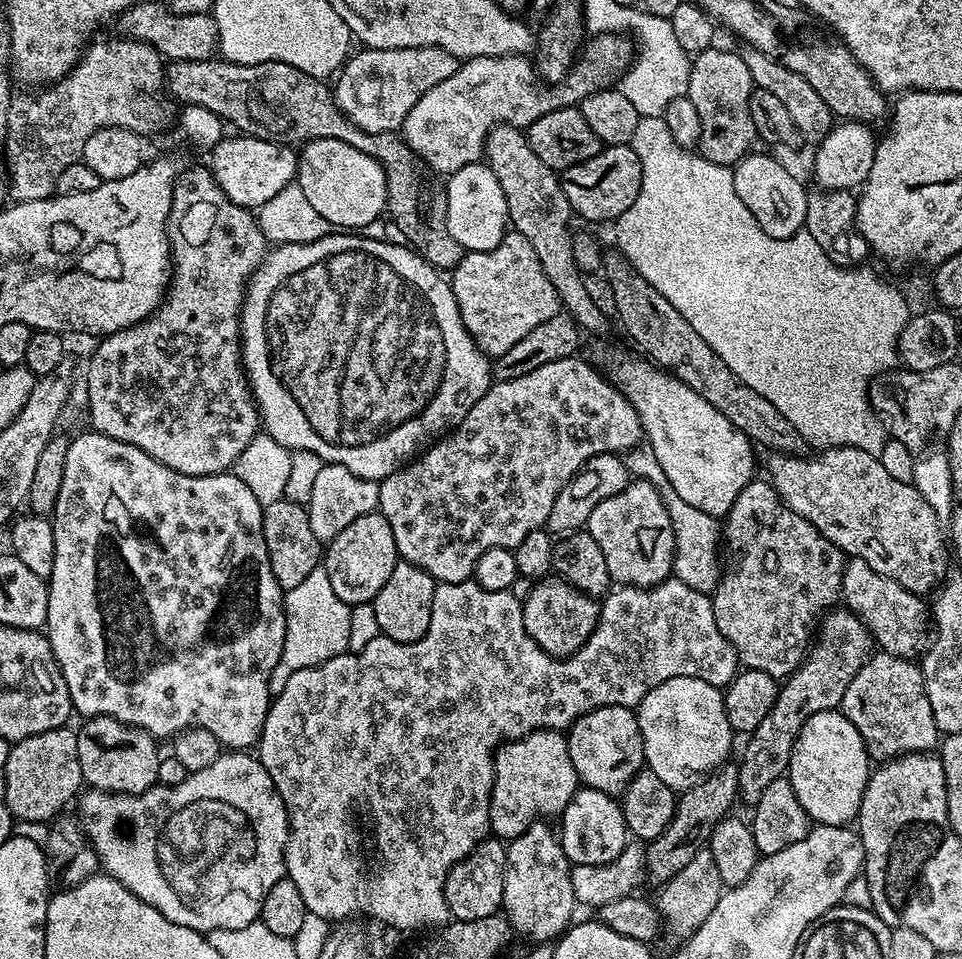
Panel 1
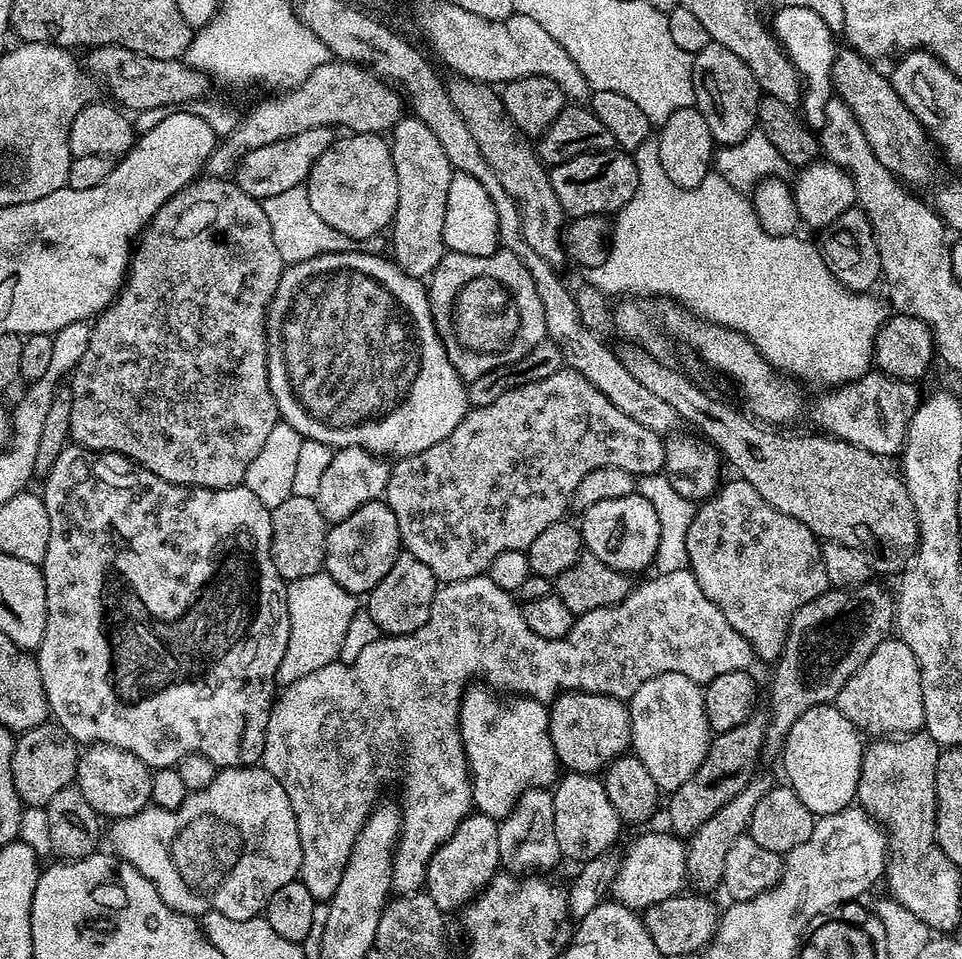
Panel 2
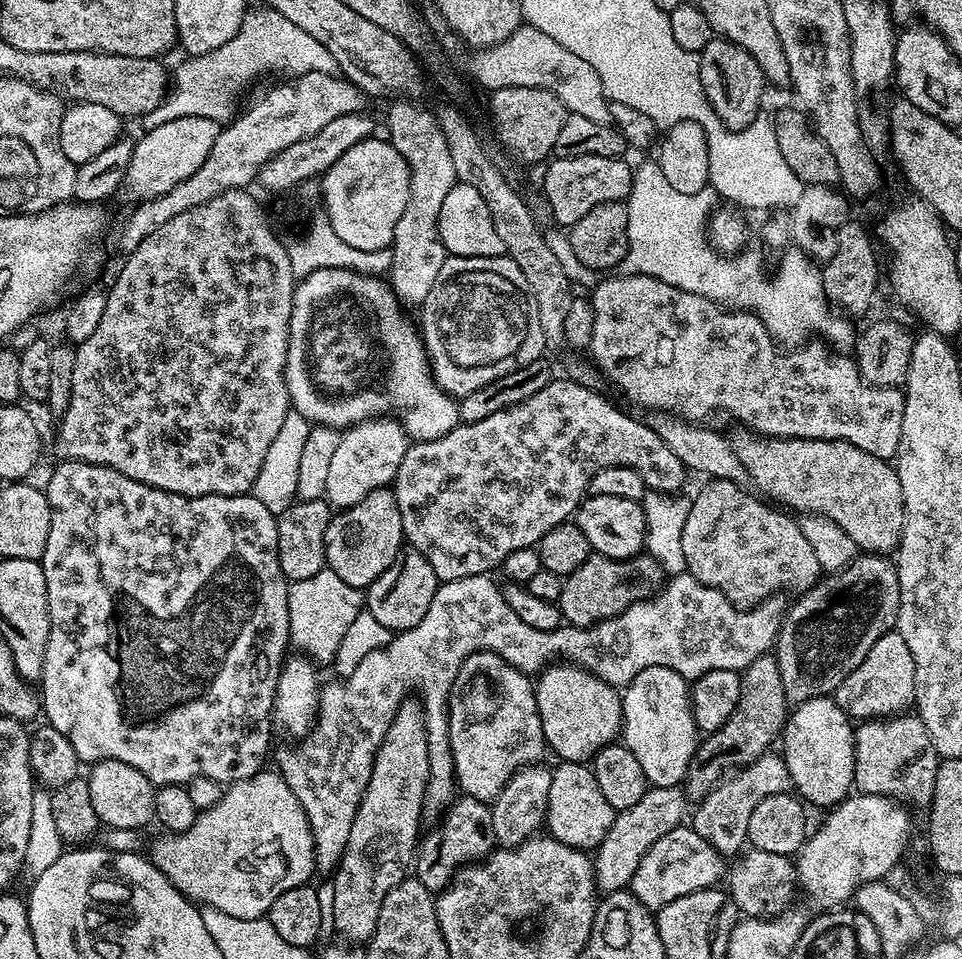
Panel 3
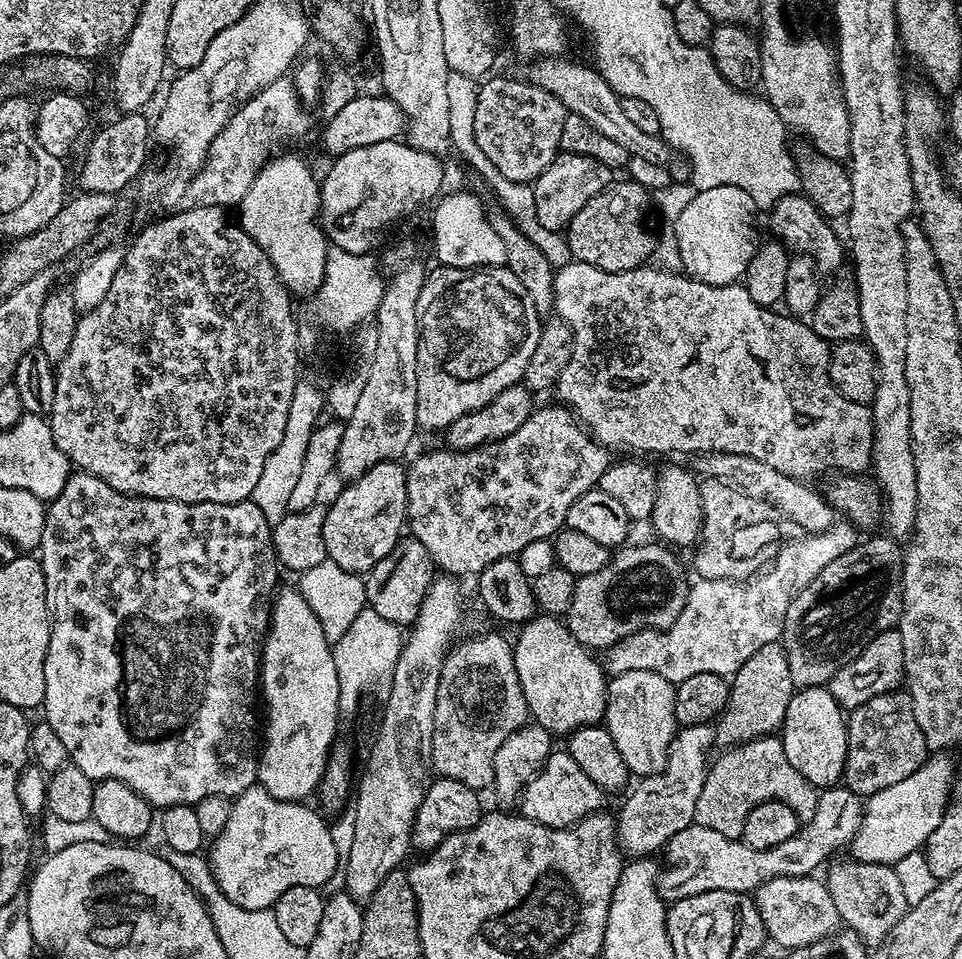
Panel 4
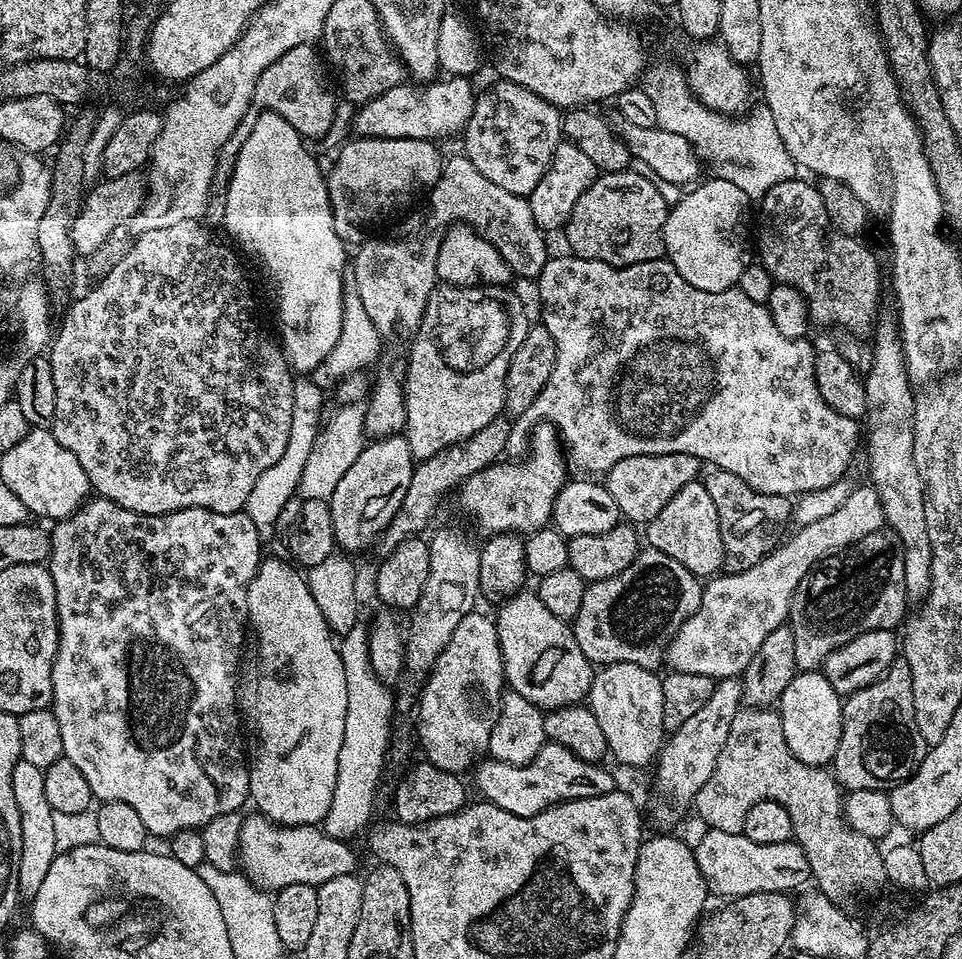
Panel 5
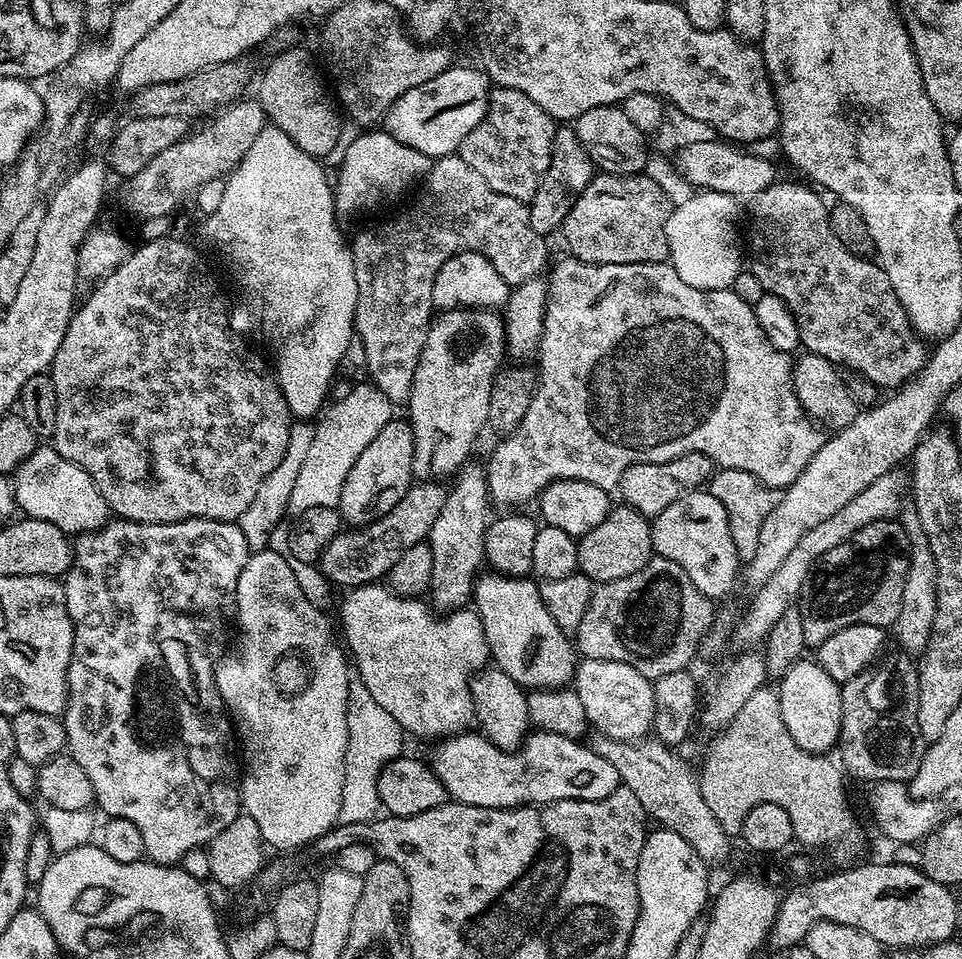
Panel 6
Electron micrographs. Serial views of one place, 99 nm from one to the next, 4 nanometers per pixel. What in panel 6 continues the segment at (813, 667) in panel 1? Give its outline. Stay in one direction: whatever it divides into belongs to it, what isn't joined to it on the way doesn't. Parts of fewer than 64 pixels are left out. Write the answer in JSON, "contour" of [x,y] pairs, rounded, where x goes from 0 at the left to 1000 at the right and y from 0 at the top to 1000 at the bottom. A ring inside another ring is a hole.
{"contour":[[[930,541],[904,544],[904,548],[896,548],[879,565],[867,569],[865,576],[852,581],[848,591],[836,604],[832,616],[830,633],[834,640],[834,661],[837,673],[851,674],[871,657],[889,651],[903,651],[920,657],[926,656],[933,644],[933,636],[938,636],[938,611],[942,611],[942,594],[944,593],[944,562],[940,550]]]}

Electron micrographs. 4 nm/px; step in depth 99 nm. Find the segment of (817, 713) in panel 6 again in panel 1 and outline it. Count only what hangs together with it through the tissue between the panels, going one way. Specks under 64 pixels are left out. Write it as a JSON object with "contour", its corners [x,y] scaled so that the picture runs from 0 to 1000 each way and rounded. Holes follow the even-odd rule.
{"contour":[[[873,740],[851,742],[838,752],[825,774],[817,812],[825,820],[825,828],[830,828],[830,836],[834,836],[841,856],[881,861],[894,850],[896,828],[904,808],[902,796],[902,780],[888,753]]]}

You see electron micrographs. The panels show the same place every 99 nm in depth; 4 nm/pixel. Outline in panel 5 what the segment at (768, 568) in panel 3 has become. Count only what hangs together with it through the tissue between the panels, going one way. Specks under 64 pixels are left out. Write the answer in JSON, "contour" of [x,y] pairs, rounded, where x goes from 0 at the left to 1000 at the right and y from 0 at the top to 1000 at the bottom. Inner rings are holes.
{"contour":[[[740,490],[737,493],[736,497],[731,497],[730,504],[738,519],[742,519],[742,528],[746,528],[746,544],[753,566],[753,592],[757,596],[770,596],[798,579],[805,567],[802,555],[798,551],[822,543],[825,526],[820,518],[801,517],[784,511],[761,492]]]}

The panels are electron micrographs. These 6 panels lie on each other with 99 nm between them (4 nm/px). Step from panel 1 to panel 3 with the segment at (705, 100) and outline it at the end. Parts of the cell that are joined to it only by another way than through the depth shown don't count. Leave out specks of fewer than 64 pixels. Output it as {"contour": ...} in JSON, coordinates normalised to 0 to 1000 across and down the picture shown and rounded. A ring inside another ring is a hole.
{"contour":[[[741,40],[734,44],[727,60],[732,97],[742,119],[746,119],[756,133],[773,133],[791,120],[790,107],[794,104],[794,92],[796,93],[794,75],[788,65],[784,65],[784,60],[771,52],[771,48],[752,40]]]}

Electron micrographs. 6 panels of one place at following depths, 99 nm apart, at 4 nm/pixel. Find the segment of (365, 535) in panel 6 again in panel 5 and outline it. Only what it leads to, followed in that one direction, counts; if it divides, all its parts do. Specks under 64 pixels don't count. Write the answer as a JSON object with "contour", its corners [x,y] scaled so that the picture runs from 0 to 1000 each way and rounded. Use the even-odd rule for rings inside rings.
{"contour":[[[517,436],[505,444],[501,444],[501,448],[494,450],[488,459],[482,459],[479,463],[473,463],[459,469],[451,478],[436,481],[428,490],[426,511],[422,511],[422,519],[418,519],[418,528],[416,529],[418,536],[411,538],[403,545],[401,553],[394,561],[393,571],[396,571],[396,577],[405,577],[418,565],[436,560],[440,556],[437,554],[448,544],[449,537],[452,536],[453,529],[457,526],[457,520],[465,513],[473,514],[484,498],[489,498],[502,488],[517,483],[523,477],[520,474],[527,469],[528,458],[531,455],[531,444],[524,439],[524,436]]]}

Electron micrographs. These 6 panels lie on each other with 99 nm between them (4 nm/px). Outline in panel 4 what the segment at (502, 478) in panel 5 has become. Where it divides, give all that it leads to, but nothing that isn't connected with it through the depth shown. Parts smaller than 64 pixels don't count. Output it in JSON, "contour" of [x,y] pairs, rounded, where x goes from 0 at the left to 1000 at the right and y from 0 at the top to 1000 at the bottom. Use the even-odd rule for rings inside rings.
{"contour":[[[558,424],[547,436],[547,440],[543,440],[543,444],[538,444],[538,448],[534,448],[532,453],[525,455],[522,459],[512,459],[511,462],[503,463],[500,467],[490,467],[483,471],[476,471],[465,465],[458,465],[454,471],[441,471],[428,485],[426,483],[423,485],[422,519],[424,520],[424,540],[422,546],[427,558],[431,559],[435,565],[439,565],[439,569],[443,569],[450,589],[458,597],[475,603],[483,603],[482,601],[491,603],[501,594],[505,594],[505,590],[509,590],[509,586],[518,586],[518,582],[540,581],[543,569],[547,569],[551,565],[574,563],[578,556],[587,550],[593,528],[597,528],[597,523],[601,523],[601,519],[605,519],[605,515],[609,515],[614,509],[621,508],[622,487],[620,488],[620,484],[628,486],[633,483],[633,468],[625,460],[612,454],[589,424],[577,424]]]}

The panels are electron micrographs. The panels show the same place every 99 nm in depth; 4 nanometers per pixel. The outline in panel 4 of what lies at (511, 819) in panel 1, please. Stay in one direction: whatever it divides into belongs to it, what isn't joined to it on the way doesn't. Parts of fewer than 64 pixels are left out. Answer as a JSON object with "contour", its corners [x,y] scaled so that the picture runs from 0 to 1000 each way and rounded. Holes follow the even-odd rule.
{"contour":[[[516,659],[491,663],[467,679],[462,686],[455,711],[455,732],[451,736],[451,770],[449,771],[449,799],[454,810],[480,815],[496,824],[510,823],[514,807],[514,786],[530,765],[550,754],[549,733],[543,724],[538,703],[532,685],[533,673]]]}

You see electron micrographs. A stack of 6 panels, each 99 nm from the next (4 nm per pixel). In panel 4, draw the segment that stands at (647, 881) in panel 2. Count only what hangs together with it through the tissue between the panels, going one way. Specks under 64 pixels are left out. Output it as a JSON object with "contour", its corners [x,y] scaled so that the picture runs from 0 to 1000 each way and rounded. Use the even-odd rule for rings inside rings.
{"contour":[[[880,820],[856,823],[848,835],[848,844],[839,852],[832,867],[825,870],[825,874],[817,874],[817,878],[796,886],[784,886],[772,875],[757,876],[755,870],[746,870],[746,865],[738,865],[738,861],[721,857],[696,874],[692,885],[694,902],[691,900],[682,914],[682,927],[691,941],[698,941],[730,932],[734,928],[782,932],[791,922],[800,920],[800,916],[845,912],[849,908],[847,905],[868,884],[885,879],[898,852],[898,838],[894,833]]]}

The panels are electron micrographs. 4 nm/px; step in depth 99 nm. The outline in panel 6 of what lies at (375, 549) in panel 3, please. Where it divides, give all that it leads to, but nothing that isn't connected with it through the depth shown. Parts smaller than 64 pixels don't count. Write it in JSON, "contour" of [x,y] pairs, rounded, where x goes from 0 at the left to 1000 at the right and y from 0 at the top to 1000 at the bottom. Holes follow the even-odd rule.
{"contour":[[[409,436],[390,454],[389,459],[372,474],[356,507],[351,527],[353,541],[362,548],[377,548],[397,540],[429,508],[430,453],[428,443],[420,436]]]}

